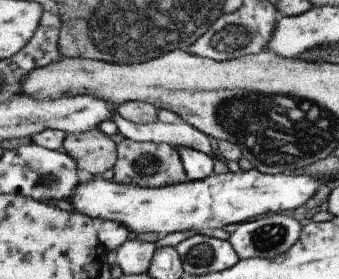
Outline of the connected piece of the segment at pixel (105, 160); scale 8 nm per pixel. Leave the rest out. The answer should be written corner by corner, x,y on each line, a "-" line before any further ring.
99,128
84,133
68,133
64,151
75,159
83,174
91,176
105,174
118,161
118,144

